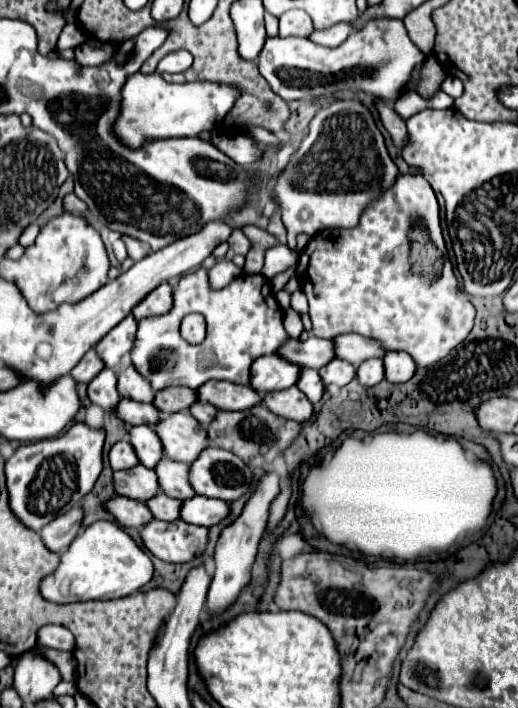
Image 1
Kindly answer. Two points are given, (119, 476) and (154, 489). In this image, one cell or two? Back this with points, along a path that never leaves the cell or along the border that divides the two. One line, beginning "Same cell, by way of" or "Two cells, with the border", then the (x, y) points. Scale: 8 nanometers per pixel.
Same cell, by way of (136, 487)

